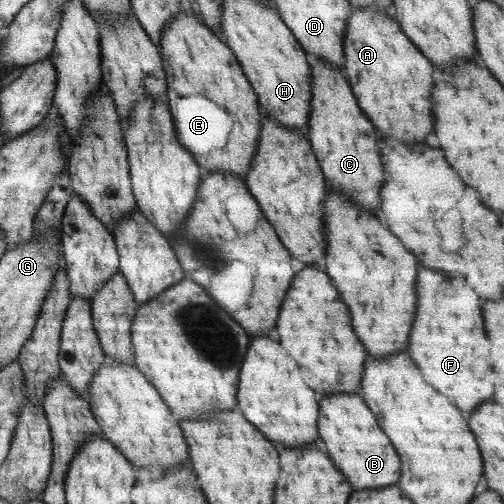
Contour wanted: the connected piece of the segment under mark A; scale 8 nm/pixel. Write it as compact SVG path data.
M352 8L342 39L342 73L362 113L385 140L423 142L433 128L431 88L433 66L401 32L389 13Z

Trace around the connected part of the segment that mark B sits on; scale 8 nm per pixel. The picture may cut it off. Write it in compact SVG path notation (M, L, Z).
M339 394L323 398L319 402L317 428L319 438L325 444L327 456L333 460L337 470L347 478L352 490L395 485L399 478L399 456L395 454L387 436L379 430L373 414L357 396Z

